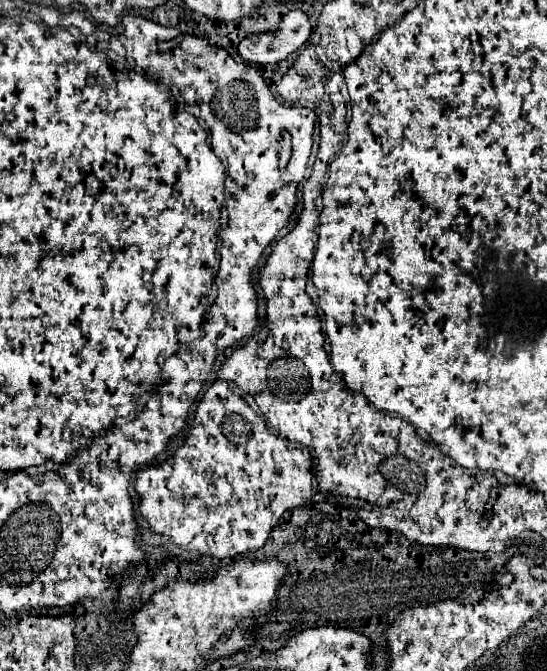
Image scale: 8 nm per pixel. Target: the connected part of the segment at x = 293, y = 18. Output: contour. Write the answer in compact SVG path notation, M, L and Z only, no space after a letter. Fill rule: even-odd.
M301 10L289 12L275 32L249 34L239 42L239 54L253 64L277 64L297 52L309 38L311 24Z

